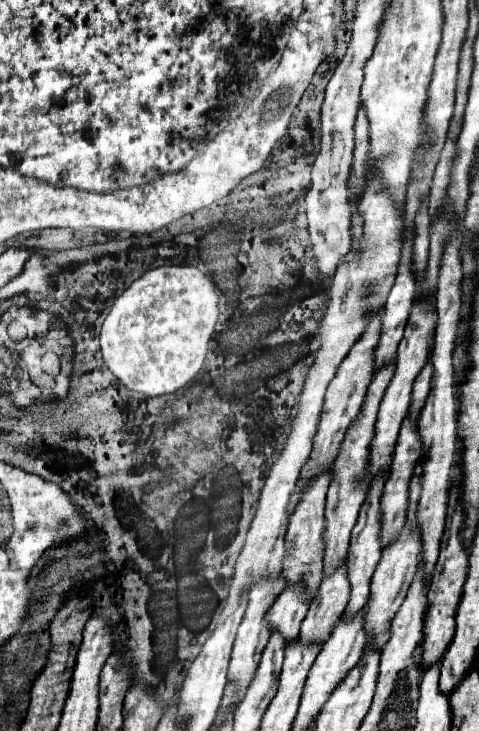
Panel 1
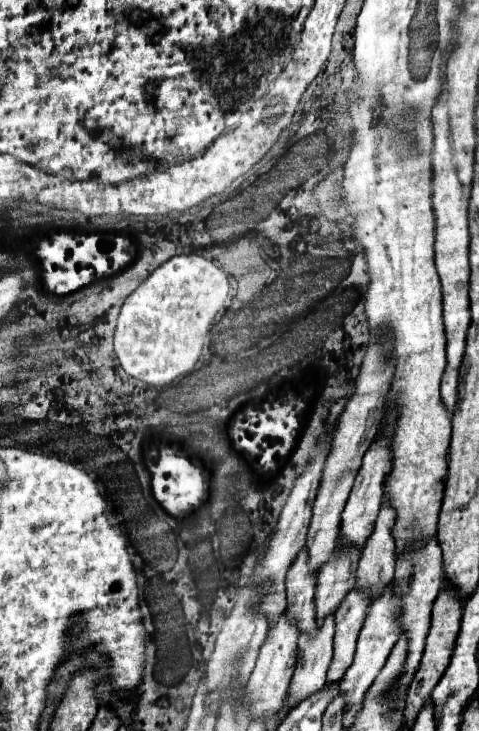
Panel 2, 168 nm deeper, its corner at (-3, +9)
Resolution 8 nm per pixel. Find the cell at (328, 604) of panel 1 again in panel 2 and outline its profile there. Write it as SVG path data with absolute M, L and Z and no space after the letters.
M332 612L322 620L314 634L300 634L298 666L290 682L290 708L326 684L326 670L332 662L334 630L336 622Z

